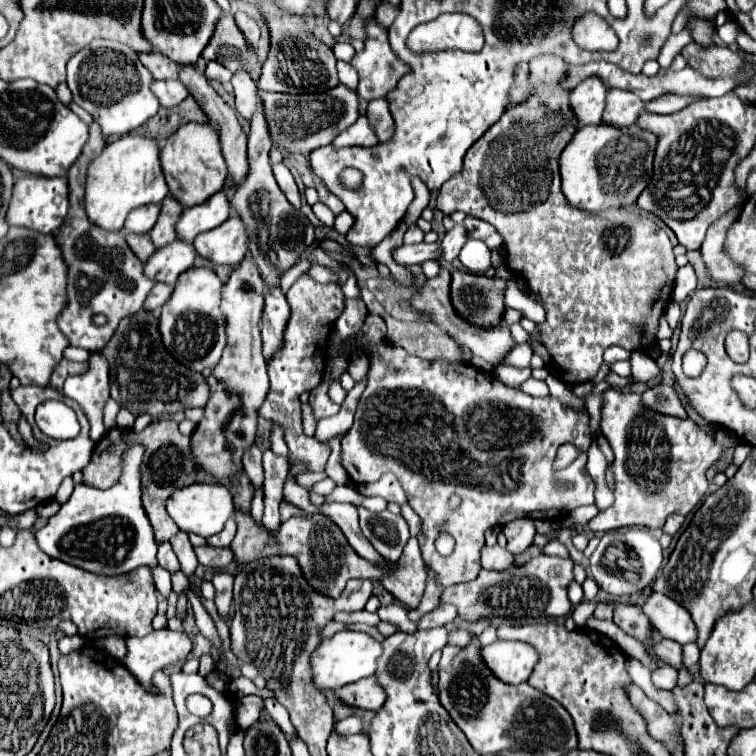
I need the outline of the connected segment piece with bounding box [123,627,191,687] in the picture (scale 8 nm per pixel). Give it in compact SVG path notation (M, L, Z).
M169 627L151 631L147 637L127 639L125 667L147 687L155 671L165 669L171 663L183 661L191 651L191 641L185 631L177 633Z

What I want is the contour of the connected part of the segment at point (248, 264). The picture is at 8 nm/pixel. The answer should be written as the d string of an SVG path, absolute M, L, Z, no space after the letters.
M247 255L241 265L233 269L229 281L223 287L221 309L227 319L227 347L221 361L207 379L211 387L211 397L205 405L205 415L197 423L197 429L191 437L191 449L197 465L217 479L231 477L233 473L243 469L241 457L255 443L257 407L261 405L261 401L265 401L265 395L269 391L267 363L261 353L259 331L263 295L265 283L261 281L257 265Z

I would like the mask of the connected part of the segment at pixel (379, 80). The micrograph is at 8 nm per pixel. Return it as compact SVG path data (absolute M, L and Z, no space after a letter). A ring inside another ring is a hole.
M373 17L367 23L365 51L357 53L351 65L359 73L357 95L367 101L387 97L387 93L395 89L399 77L407 73L407 65L393 55L387 33L375 25Z

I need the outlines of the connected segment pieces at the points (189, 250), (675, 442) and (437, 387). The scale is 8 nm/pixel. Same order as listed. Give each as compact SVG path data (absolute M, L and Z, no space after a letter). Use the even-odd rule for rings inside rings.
M175 239L173 243L157 249L145 263L145 273L155 281L175 285L177 277L195 265L197 251L191 243Z
M605 391L601 413L601 431L615 453L615 503L609 509L599 511L599 515L589 521L589 529L593 533L605 533L627 525L661 529L671 513L691 513L709 489L705 471L739 442L725 429L719 429L716 435L707 435L689 417L677 419L651 411L645 407L643 397L633 391ZM633 449L643 449L639 459Z
M379 343L369 351L369 383L361 395L355 423L341 439L343 467L349 477L359 483L375 483L383 473L393 473L407 493L409 505L421 517L422 527L419 547L423 561L437 573L443 587L471 581L481 571L481 549L485 547L485 531L501 527L519 517L547 519L553 521L561 515L571 513L579 505L593 505L595 483L583 473L587 463L587 449L593 443L587 411L575 411L557 397L531 397L513 387L503 385L491 373L483 373L469 363L451 365L445 361L425 361L409 355L395 343ZM573 443L581 453L565 469L553 471L557 447ZM563 477L573 483L571 491L555 491L553 479ZM451 495L461 497L457 511L449 511L447 501ZM447 523L449 535L455 537L457 545L449 557L435 551L435 537Z

